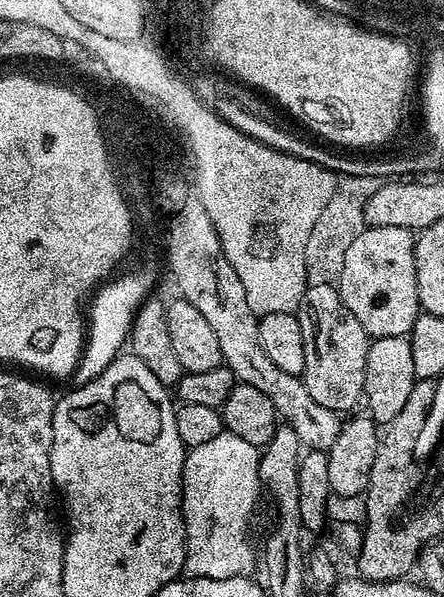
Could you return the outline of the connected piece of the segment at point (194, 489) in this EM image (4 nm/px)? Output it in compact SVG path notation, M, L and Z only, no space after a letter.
M229 430L215 436L208 443L186 452L183 475L181 476L181 514L184 515L185 567L190 577L233 578L246 576L253 570L255 553L247 539L247 527L255 507L257 491L261 489L258 475L260 448L245 442Z

